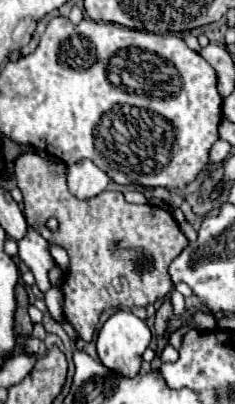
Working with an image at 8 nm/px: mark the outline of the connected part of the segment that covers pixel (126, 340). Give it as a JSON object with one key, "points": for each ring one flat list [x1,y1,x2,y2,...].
{"points":[[116,311,116,313,102,325,102,329,100,329,100,333,98,333,98,339,96,339,96,349,98,349,100,361,102,361,108,369,112,369,112,371,116,371,116,373,120,373,120,375,124,375,124,377,134,377,134,375,138,375,138,371,140,371,142,353,146,351,146,347,150,345,150,341,152,341,152,333,150,333,150,327,146,325,144,319,136,317,136,315,130,313,130,311]]}

